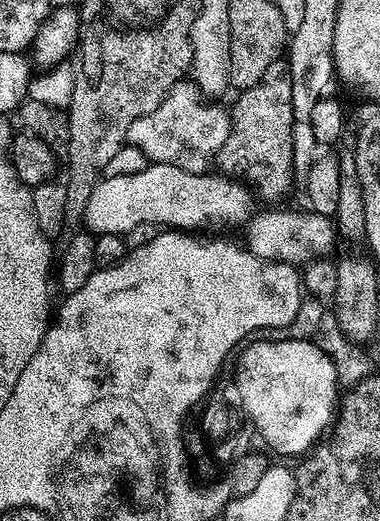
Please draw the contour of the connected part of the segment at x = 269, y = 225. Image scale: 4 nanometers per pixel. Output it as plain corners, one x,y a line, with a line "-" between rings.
267,209
264,213
252,212
245,221
247,230
243,233
244,239
242,238
245,248
266,261
280,261
296,267
330,258
331,248
335,245
335,237
337,238
334,220
326,213
303,209

